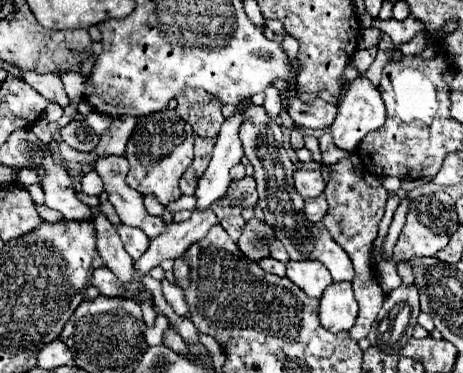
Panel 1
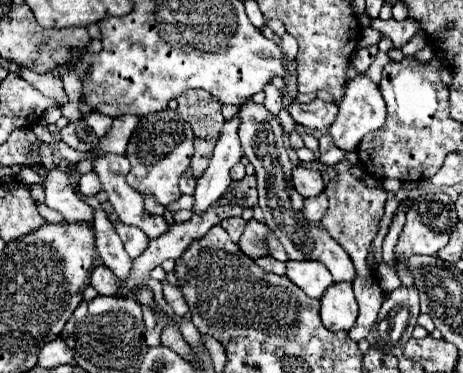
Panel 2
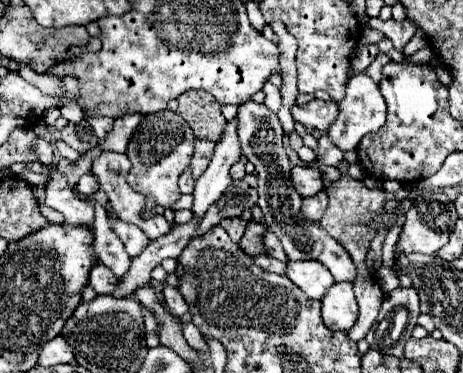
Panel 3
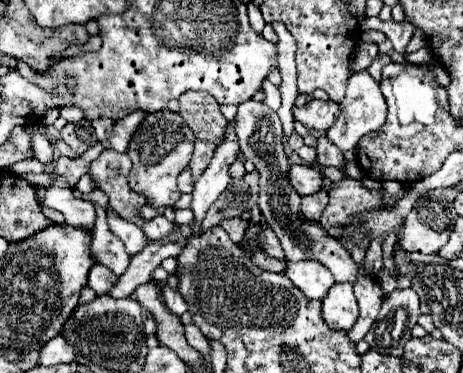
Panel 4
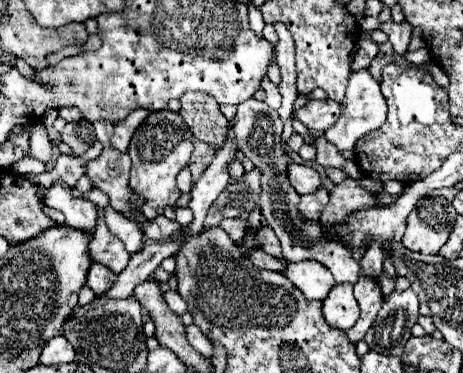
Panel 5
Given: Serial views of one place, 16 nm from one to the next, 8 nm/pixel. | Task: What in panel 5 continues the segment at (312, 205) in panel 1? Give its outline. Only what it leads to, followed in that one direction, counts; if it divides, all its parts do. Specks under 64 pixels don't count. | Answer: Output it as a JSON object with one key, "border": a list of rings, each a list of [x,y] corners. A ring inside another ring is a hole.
{"border":[[[322,186],[314,194],[302,196],[302,200],[300,200],[300,212],[304,214],[306,220],[318,220],[320,212],[324,210],[326,204],[328,204],[328,190]]]}

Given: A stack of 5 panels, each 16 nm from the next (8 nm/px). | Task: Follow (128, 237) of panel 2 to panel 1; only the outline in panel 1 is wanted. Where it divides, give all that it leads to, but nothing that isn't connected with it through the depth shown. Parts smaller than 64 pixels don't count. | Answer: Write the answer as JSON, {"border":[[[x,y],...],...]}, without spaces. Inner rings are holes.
{"border":[[[120,224],[120,226],[118,226],[118,234],[120,234],[120,238],[122,238],[122,244],[124,244],[126,252],[128,252],[134,260],[140,258],[140,256],[148,250],[148,246],[150,246],[150,238],[148,238],[142,230],[138,230],[138,228]]]}

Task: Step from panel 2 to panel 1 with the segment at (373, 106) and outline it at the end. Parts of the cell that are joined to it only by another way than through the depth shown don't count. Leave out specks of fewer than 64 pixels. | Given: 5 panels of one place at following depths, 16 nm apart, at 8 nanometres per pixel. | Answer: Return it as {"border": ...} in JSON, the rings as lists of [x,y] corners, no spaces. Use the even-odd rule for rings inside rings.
{"border":[[[358,76],[354,82],[348,84],[346,96],[338,104],[338,116],[330,128],[330,132],[334,136],[334,144],[342,150],[354,150],[360,144],[360,140],[368,132],[378,130],[384,124],[384,120],[386,120],[386,108],[384,108],[384,102],[380,98],[380,92],[364,76]]]}

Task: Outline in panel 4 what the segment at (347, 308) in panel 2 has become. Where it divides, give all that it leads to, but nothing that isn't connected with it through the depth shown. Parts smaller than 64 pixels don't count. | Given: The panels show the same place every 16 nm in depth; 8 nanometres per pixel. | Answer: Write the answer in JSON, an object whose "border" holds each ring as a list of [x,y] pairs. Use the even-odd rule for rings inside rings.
{"border":[[[350,282],[334,284],[324,298],[324,322],[332,330],[350,330],[358,320],[358,304]]]}

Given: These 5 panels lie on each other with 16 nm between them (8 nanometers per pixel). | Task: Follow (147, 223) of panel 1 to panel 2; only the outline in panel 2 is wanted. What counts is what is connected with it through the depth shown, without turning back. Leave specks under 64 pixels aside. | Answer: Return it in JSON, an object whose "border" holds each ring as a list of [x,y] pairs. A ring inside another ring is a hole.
{"border":[[[104,154],[94,160],[94,172],[100,176],[102,190],[108,194],[118,218],[124,224],[138,226],[152,240],[168,228],[168,222],[162,216],[150,216],[144,210],[144,196],[126,184],[128,168],[130,164],[126,156]]]}

